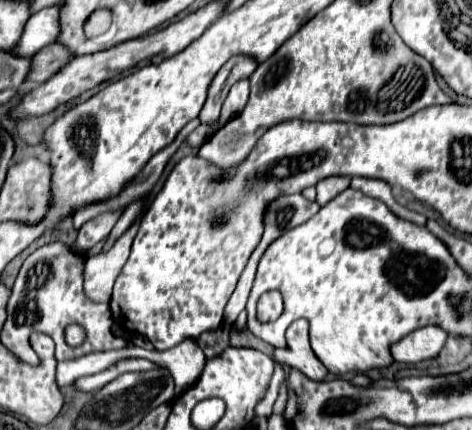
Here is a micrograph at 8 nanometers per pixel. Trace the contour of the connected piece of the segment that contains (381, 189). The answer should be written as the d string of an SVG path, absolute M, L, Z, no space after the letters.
M357 177L357 187L373 187L373 197L375 199L381 199L395 215L401 217L401 211L403 211L403 205L399 205L391 193L391 185L385 183L385 181L377 181L377 179L361 179Z

